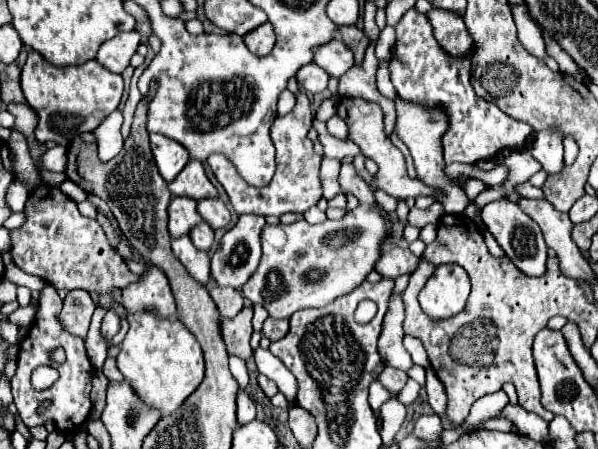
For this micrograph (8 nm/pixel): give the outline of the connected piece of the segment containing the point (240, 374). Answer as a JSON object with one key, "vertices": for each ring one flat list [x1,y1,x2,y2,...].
{"vertices":[[230,358,230,372,238,380,240,388,246,388,246,384,248,384,248,372,246,372,246,362,242,358]]}

